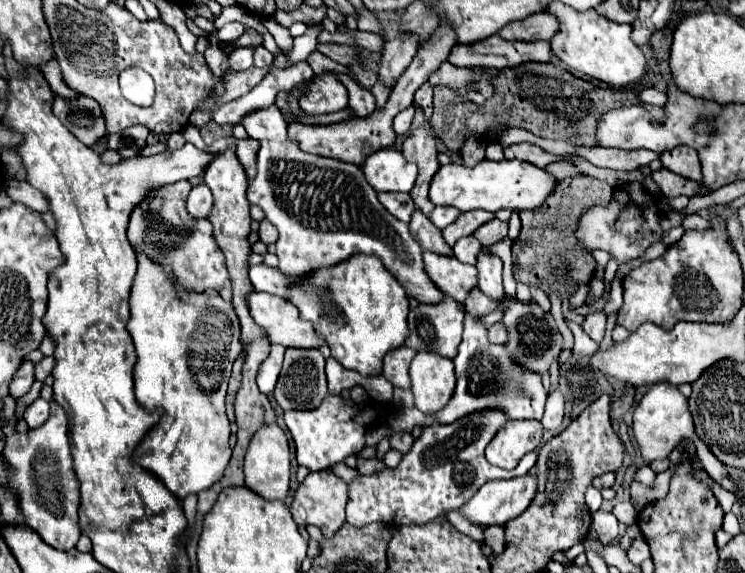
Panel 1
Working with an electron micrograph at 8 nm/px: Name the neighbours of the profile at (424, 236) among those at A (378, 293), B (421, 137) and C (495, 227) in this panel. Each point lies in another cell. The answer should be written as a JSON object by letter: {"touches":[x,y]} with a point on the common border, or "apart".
{"A":"apart","B":{"touches":[422,213]},"C":"apart"}

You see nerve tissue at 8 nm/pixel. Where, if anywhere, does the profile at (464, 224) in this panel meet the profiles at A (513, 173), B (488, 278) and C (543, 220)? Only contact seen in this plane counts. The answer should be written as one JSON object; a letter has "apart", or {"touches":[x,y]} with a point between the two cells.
{"A":{"touches":[478,208]},"B":"apart","C":"apart"}

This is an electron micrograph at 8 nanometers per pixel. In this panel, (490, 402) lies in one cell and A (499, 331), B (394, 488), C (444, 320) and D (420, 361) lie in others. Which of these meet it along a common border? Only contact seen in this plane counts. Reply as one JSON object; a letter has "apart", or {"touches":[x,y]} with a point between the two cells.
{"A":{"touches":[490,340]},"B":{"touches":[473,413]},"C":{"touches":[462,334]},"D":{"touches":[453,391]}}

